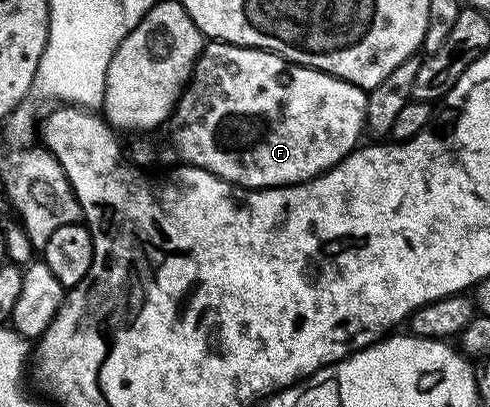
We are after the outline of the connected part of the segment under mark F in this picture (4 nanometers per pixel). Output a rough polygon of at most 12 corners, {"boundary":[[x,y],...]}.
{"boundary":[[207,42],[174,147],[241,188],[354,152],[367,92]]}

